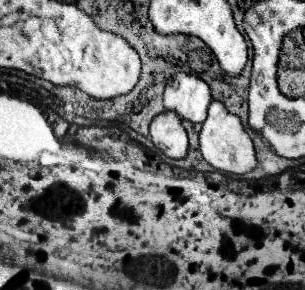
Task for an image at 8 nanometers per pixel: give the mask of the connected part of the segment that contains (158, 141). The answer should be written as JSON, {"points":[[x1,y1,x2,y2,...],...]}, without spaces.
{"points":[[163,112,151,122,151,140,153,144,169,158,181,160,187,156,189,140,181,124,181,118,175,112]]}

